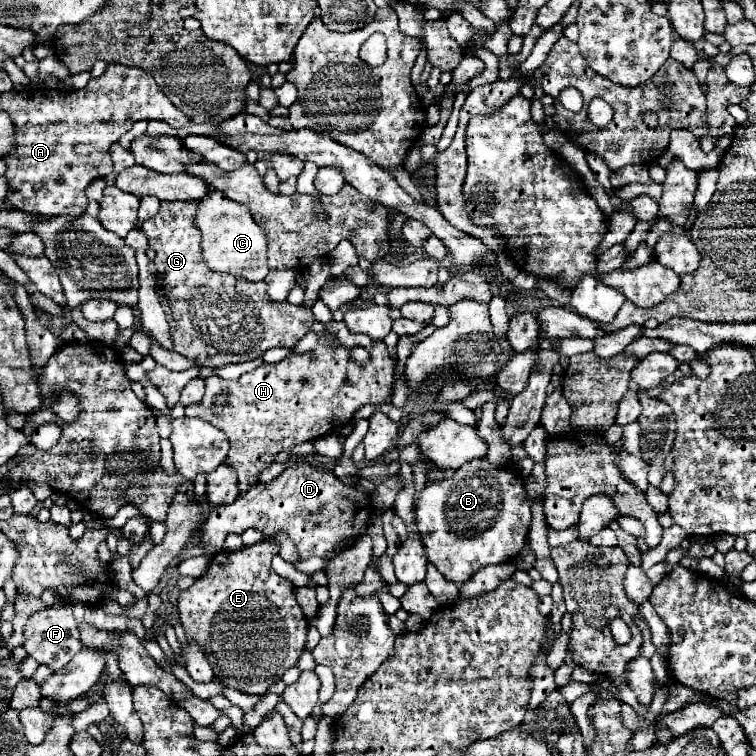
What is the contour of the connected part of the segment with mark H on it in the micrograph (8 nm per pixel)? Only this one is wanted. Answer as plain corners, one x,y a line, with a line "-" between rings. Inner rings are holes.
330,321
326,329
338,337
340,347
332,349
324,339
320,339
316,349
312,349
310,353
288,355
274,365
264,363
256,371
236,381
208,377
204,399
196,405
186,407
186,417
204,419
228,435
230,451
226,463
238,471
240,491
256,483
258,471
266,469
274,461
274,457
264,457
274,441
312,441
320,435
340,429
348,419
352,419
354,411
366,403
390,403
394,365
390,361
384,341
374,341
368,335
354,335
348,331
344,321
-
354,345
370,347
368,365
358,367
350,359
348,349
-
222,391
228,391
228,405
222,409
220,415
216,415
212,409
214,395

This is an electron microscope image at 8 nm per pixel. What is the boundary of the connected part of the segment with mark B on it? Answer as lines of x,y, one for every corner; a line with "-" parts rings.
486,459
470,461
462,465
450,479
440,481
440,485
426,485
416,505
416,525
422,533
428,561
456,585
462,585
472,573
486,565
500,565
512,561
522,549
524,535
530,527
530,501
524,493
522,475
512,467
510,471
490,465

